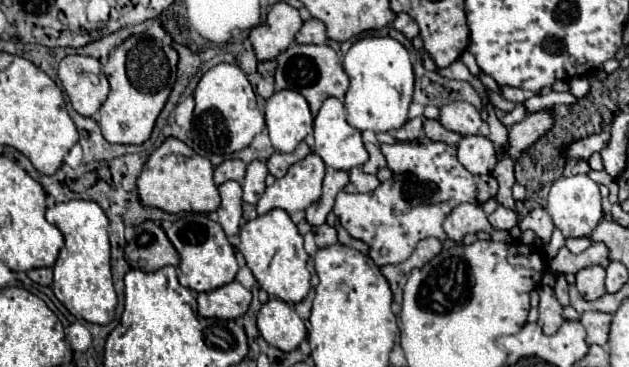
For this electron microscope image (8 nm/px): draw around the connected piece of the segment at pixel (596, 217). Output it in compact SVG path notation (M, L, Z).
M586 174L558 178L548 194L548 202L544 210L550 214L554 226L566 236L566 238L582 238L590 236L596 224L602 220L602 196L598 190L598 184L592 182Z

